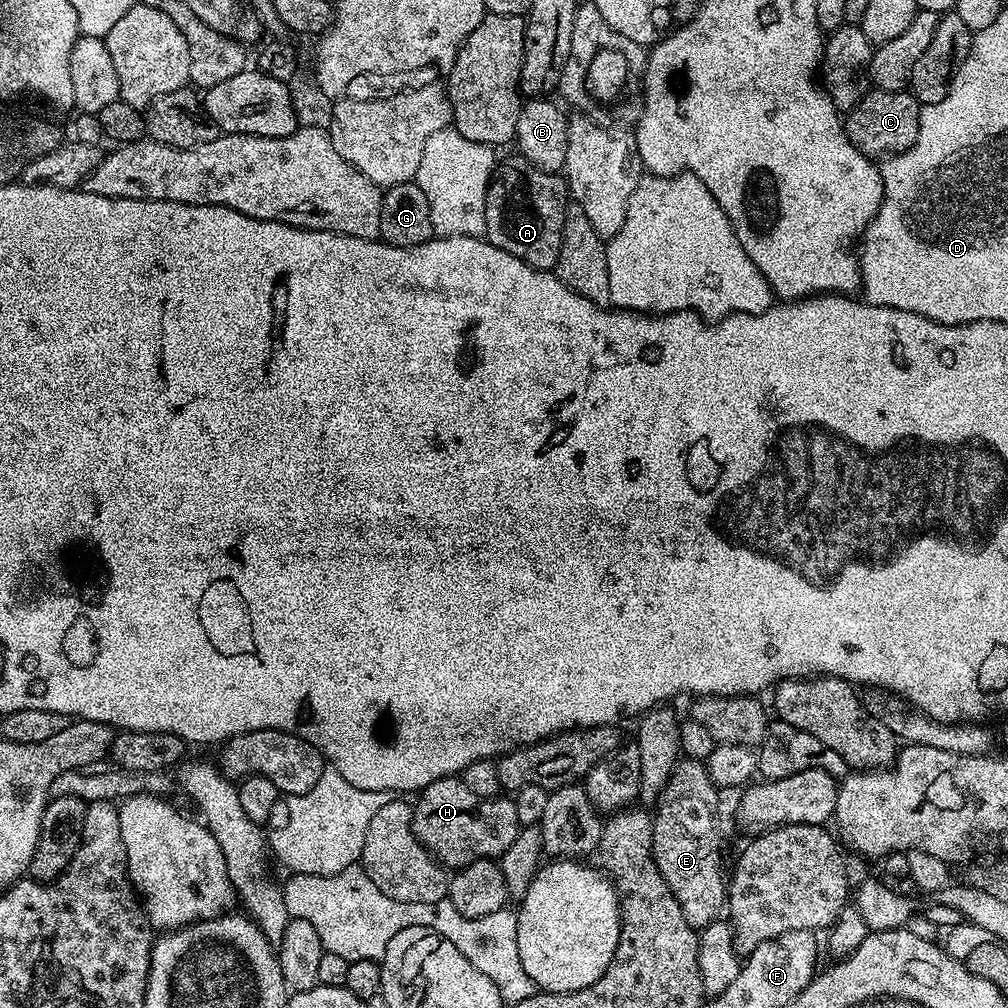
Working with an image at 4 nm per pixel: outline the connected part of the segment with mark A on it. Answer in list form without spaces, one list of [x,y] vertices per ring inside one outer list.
[[[497,167],[492,173],[486,194],[484,236],[494,246],[522,258],[535,268],[555,269],[562,246],[562,230],[568,217],[568,181],[554,172],[524,168]]]

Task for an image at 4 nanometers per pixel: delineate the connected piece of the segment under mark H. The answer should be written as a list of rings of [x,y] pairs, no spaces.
[[[443,776],[438,782],[430,782],[430,786],[426,786],[419,793],[418,799],[420,801],[415,801],[412,810],[412,832],[428,849],[432,859],[448,870],[459,870],[479,860],[496,860],[509,848],[510,842],[514,842],[522,827],[511,798],[483,800],[470,794],[463,779],[456,776]]]

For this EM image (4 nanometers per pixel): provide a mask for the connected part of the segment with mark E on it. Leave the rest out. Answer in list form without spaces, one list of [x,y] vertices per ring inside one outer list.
[[[684,758],[676,763],[652,816],[652,857],[662,878],[666,878],[666,886],[670,886],[672,896],[682,908],[686,922],[697,930],[721,919],[726,908],[726,872],[720,869],[720,836],[716,833],[718,795],[719,791],[709,778],[705,765],[701,761]]]

